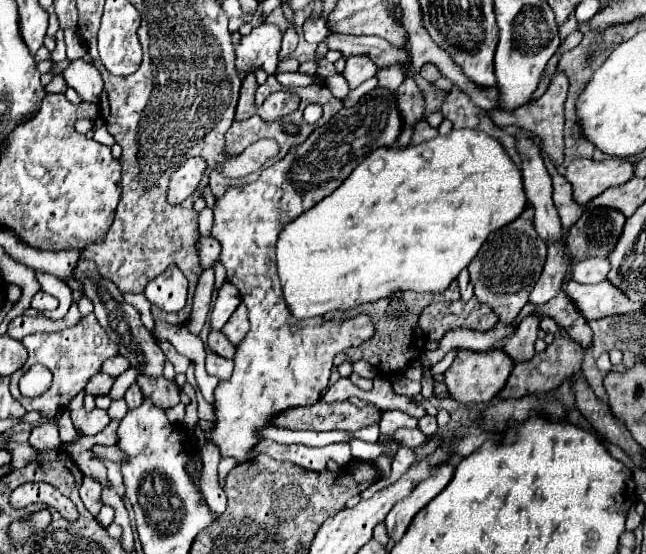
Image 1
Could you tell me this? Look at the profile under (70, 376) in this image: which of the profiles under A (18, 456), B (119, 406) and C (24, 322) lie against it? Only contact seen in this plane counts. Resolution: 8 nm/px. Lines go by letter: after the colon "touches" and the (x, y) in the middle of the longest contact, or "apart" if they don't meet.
A: apart
B: apart
C: touches (54, 331)

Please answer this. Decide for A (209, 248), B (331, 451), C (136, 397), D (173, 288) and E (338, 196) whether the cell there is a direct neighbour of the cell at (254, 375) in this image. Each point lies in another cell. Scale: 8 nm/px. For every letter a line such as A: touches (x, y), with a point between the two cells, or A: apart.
A: touches (220, 246)
B: touches (251, 449)
C: apart
D: apart
E: touches (298, 217)

